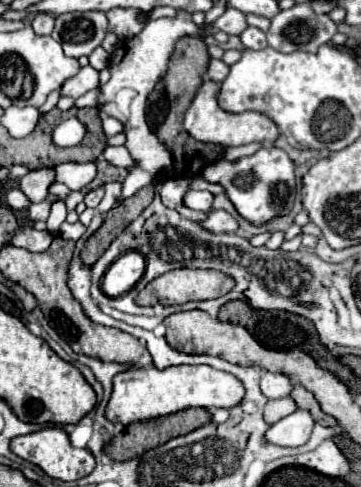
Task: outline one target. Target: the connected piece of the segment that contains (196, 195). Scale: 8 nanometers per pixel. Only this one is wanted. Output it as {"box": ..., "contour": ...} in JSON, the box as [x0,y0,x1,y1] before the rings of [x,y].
{"box":[184,189,212,211],"contour":[[[190,189],[184,197],[184,205],[198,211],[210,211],[212,207],[212,193],[210,191],[194,191]]]}

